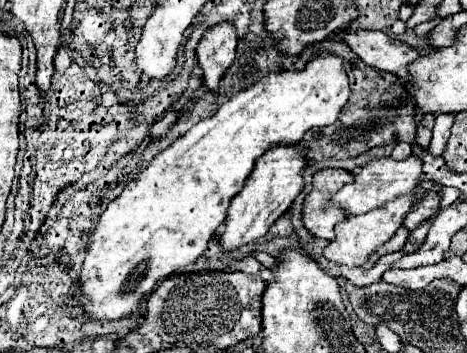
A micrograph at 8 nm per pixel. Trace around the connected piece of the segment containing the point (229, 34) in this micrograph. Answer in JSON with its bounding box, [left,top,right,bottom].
[196,22,238,90]

